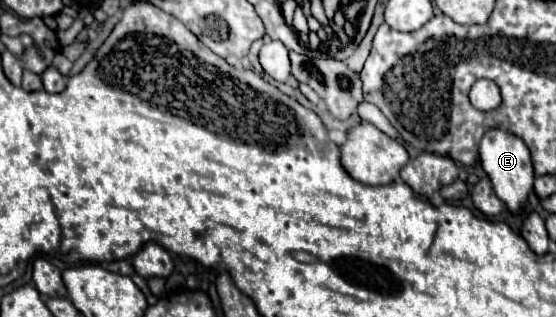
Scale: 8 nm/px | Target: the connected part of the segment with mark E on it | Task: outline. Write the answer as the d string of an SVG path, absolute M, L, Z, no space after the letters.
M488 129L480 143L480 165L490 177L494 185L494 193L506 203L506 207L510 211L522 209L534 183L534 167L532 167L530 151L528 147L524 147L524 141L518 135L512 135L510 131Z

